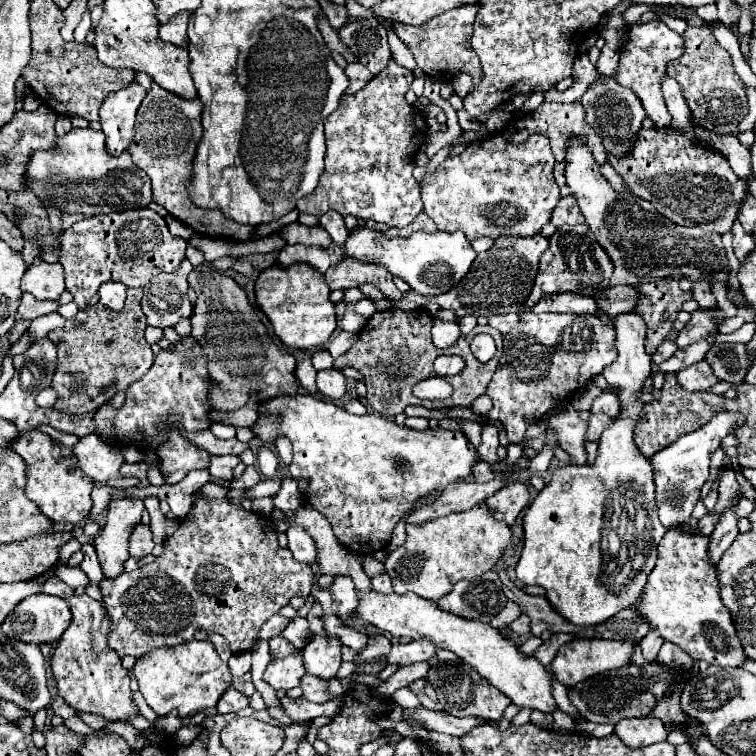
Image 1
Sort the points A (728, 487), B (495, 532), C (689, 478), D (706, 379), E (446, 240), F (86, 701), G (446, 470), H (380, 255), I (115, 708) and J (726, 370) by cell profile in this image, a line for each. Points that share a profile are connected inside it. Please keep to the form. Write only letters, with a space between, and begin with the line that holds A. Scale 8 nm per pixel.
A
B
C
D
E H
F I
G
J

